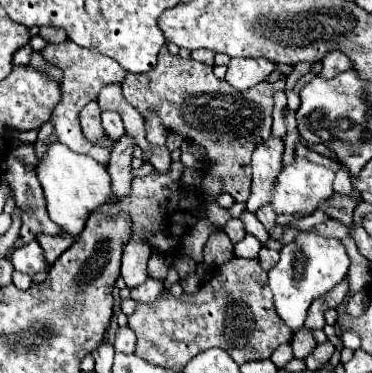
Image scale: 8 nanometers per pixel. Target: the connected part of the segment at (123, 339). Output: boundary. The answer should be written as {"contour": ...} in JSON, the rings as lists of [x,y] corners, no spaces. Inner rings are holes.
{"contour":[[[120,328],[116,334],[116,342],[114,342],[116,352],[134,354],[134,346],[136,346],[136,334],[130,328]]]}

